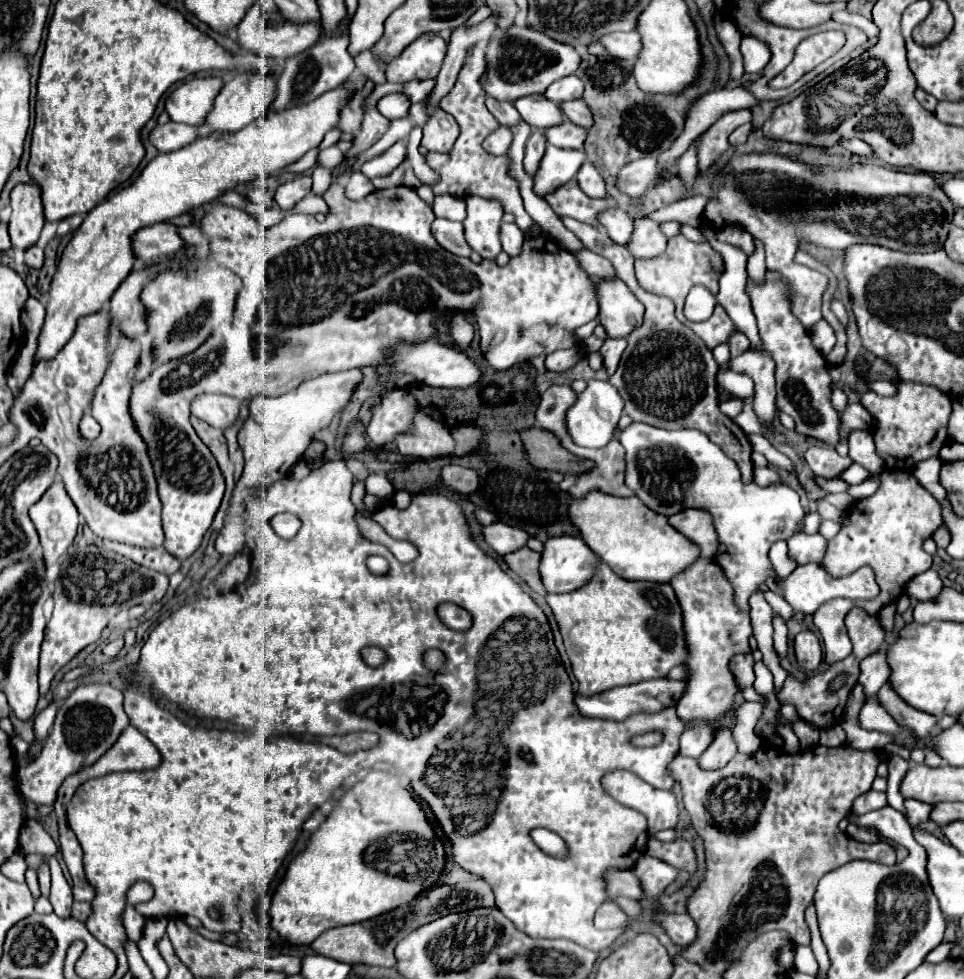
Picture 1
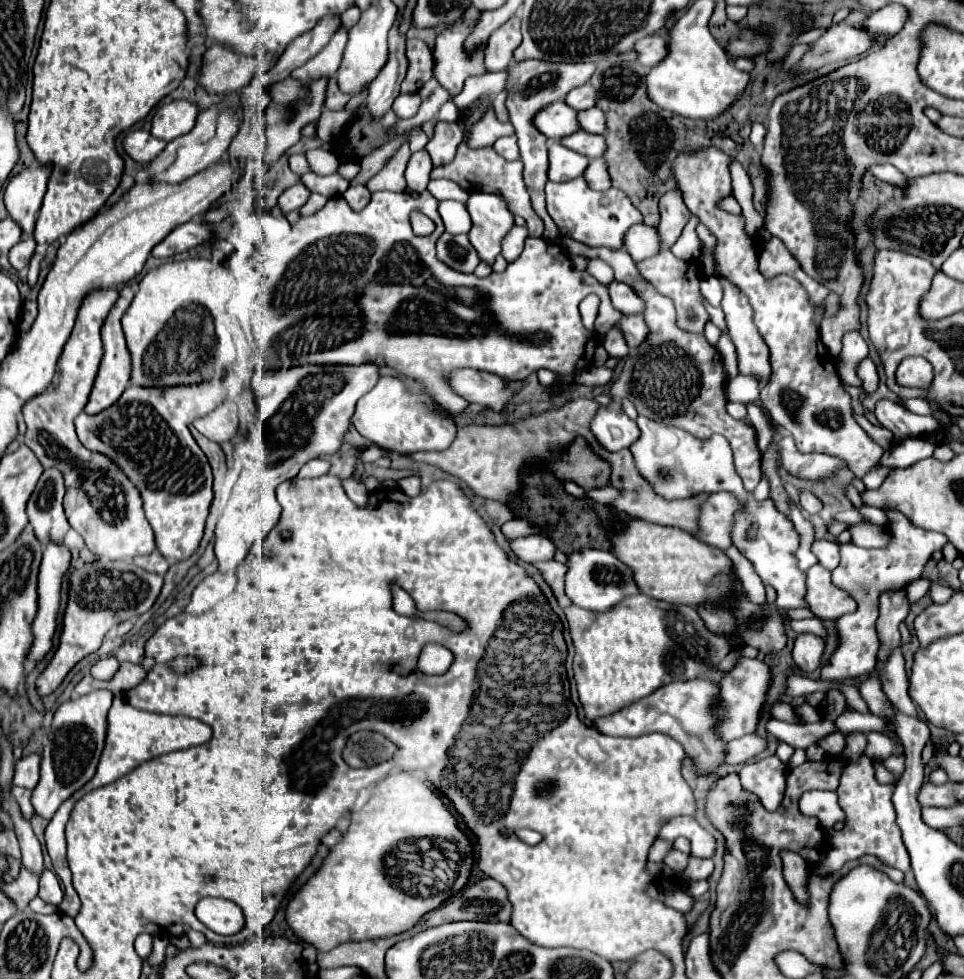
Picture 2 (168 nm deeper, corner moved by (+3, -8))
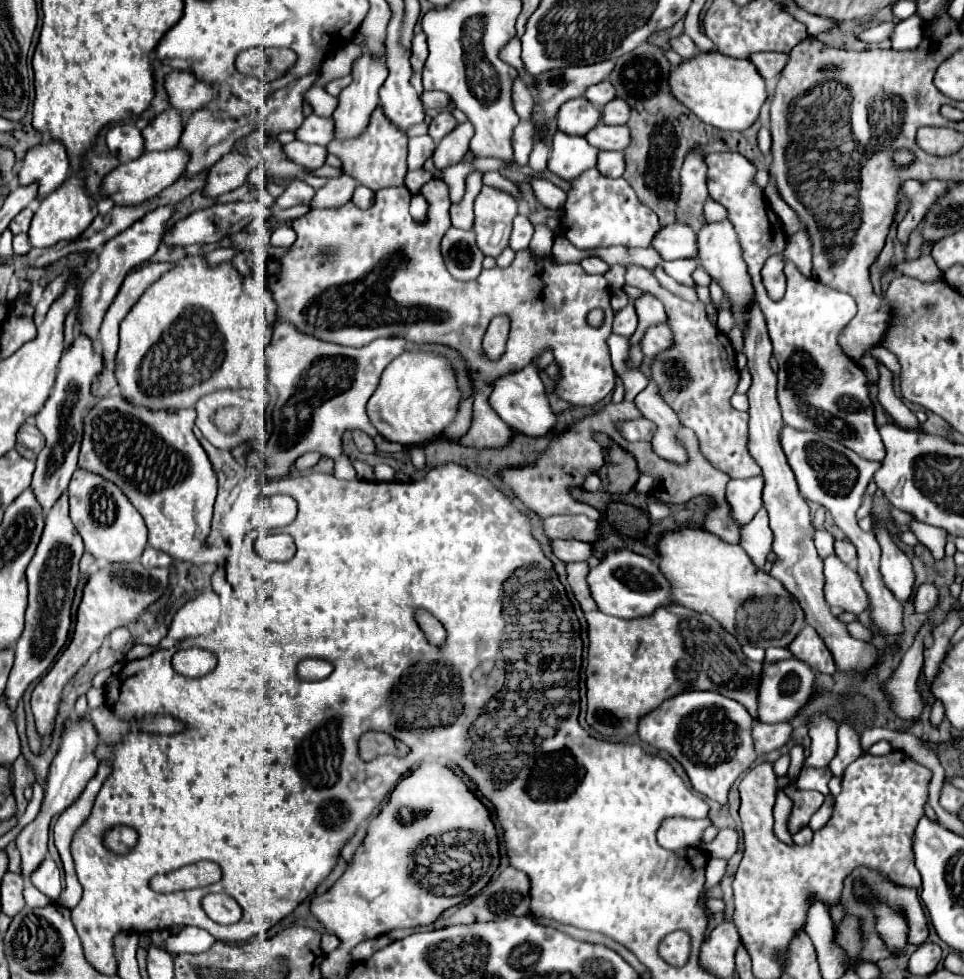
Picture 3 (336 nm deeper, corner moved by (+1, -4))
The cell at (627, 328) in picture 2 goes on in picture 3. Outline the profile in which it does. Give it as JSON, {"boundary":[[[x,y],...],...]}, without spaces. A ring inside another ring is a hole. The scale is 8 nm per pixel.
{"boundary":[[[661,325],[661,327],[651,327],[641,345],[643,345],[643,351],[645,351],[645,357],[641,364],[641,370],[648,376],[651,375],[651,365],[653,359],[661,353],[661,351],[667,351],[671,349],[671,343],[673,343],[673,337],[671,337],[671,329],[667,325]]]}

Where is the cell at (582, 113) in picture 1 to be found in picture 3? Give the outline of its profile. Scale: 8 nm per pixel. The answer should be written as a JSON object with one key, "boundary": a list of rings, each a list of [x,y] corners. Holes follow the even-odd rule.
{"boundary":[[[613,99],[603,107],[603,123],[607,125],[625,125],[629,121],[631,107],[623,99]]]}

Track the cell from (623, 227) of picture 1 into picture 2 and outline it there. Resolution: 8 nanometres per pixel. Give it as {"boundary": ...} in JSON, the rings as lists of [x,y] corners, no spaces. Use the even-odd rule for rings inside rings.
{"boundary":[[[643,223],[629,227],[623,243],[625,243],[625,251],[635,261],[643,261],[643,259],[659,253],[659,249],[661,249],[661,243],[657,239],[657,231],[653,227],[643,225]]]}

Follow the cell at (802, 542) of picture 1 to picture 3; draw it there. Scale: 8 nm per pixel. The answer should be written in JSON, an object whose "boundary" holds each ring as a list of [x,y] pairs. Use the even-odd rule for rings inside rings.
{"boundary":[[[843,539],[843,541],[835,541],[835,555],[837,555],[839,559],[843,559],[843,563],[849,563],[849,565],[853,565],[855,559],[857,559],[855,545],[849,543],[847,539]]]}

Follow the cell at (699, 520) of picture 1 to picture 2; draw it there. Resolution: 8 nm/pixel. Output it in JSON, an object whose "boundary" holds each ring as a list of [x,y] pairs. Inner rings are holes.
{"boundary":[[[729,493],[709,495],[699,507],[697,517],[699,531],[696,535],[699,541],[717,547],[721,551],[727,551],[731,547],[729,527],[733,525],[733,513],[737,509],[741,509],[741,505]]]}

